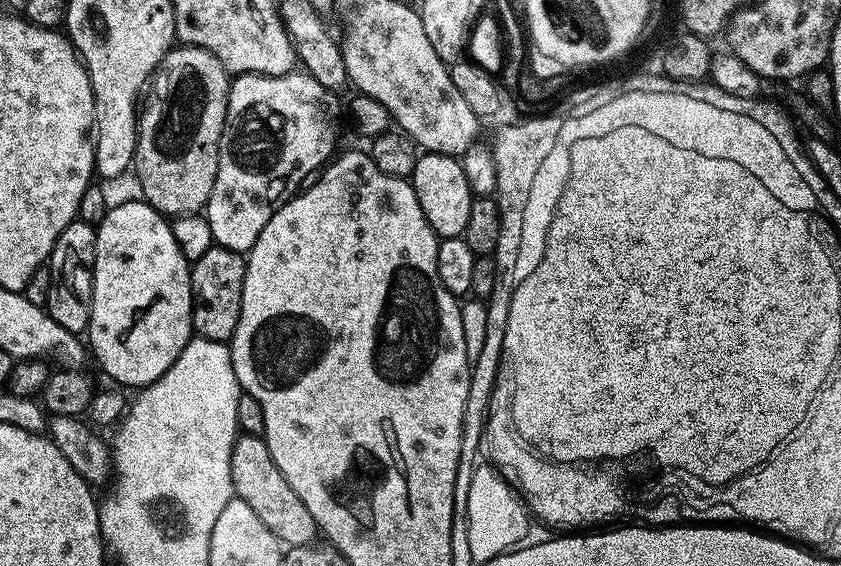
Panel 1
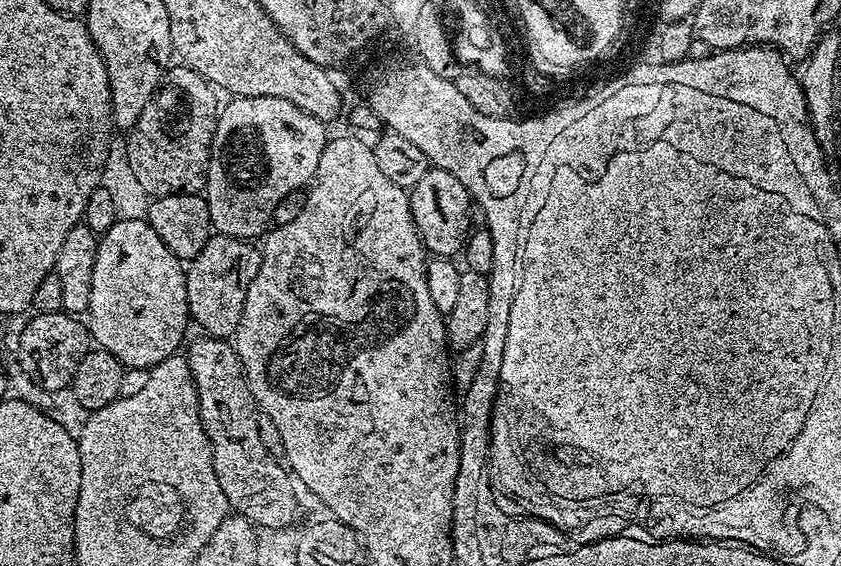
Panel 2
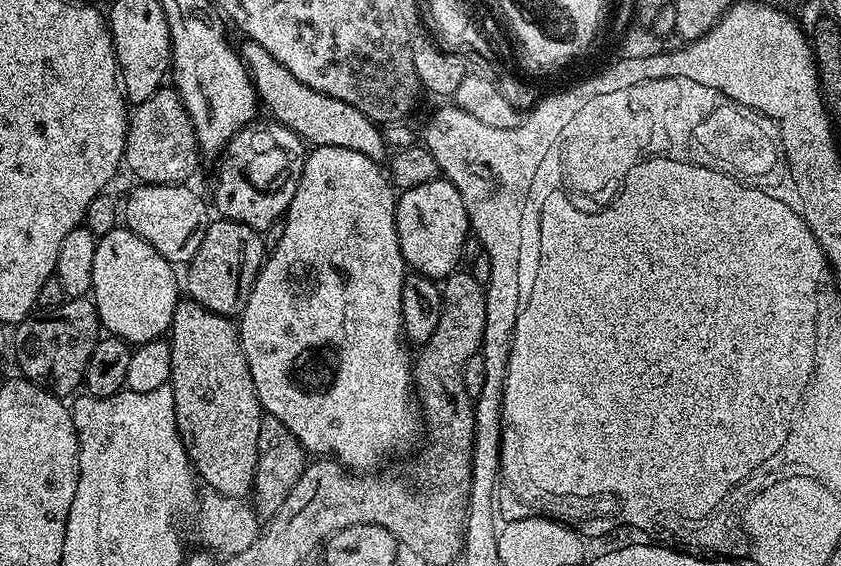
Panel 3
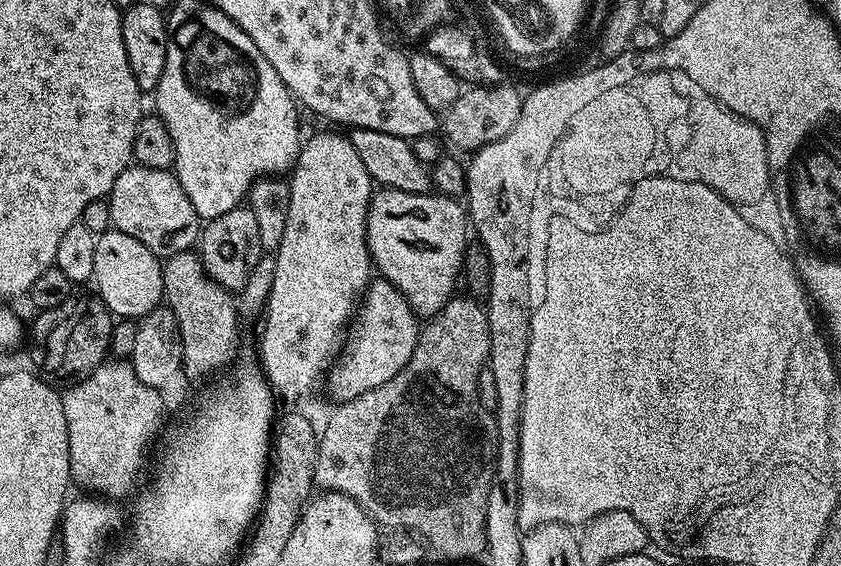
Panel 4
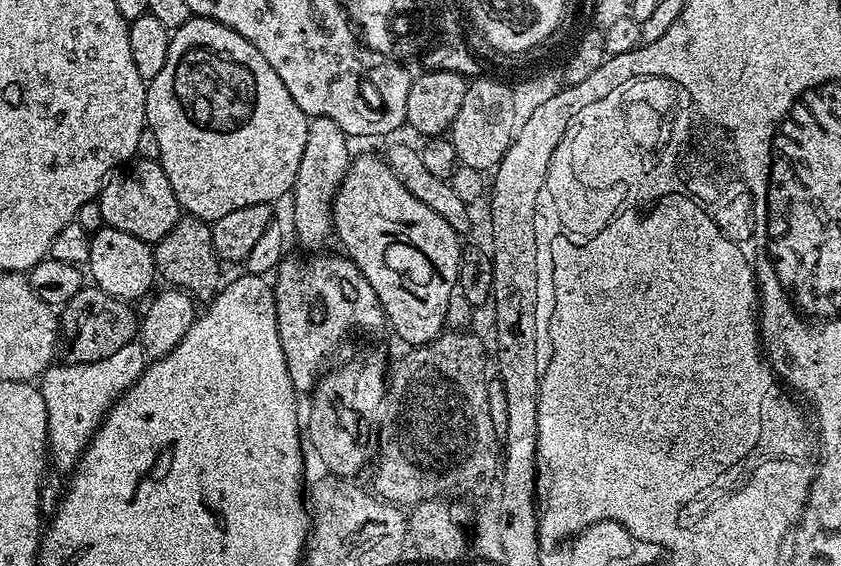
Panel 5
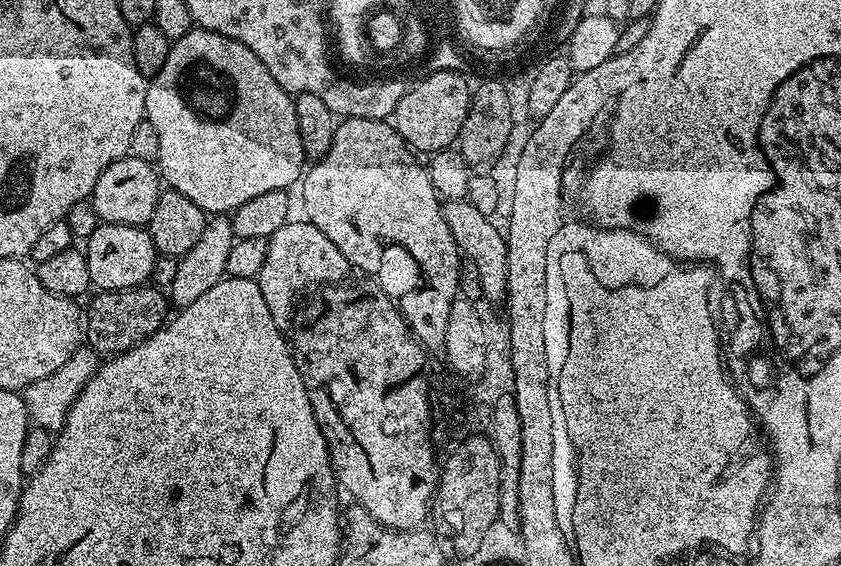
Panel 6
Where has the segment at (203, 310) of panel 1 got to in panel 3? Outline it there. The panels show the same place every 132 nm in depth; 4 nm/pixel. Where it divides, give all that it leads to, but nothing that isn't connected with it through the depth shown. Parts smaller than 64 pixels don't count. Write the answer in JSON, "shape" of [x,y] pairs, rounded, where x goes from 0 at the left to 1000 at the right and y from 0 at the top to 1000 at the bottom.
{"shape":[[[253,387],[245,406],[245,420],[240,420],[240,435],[235,435],[235,449],[231,449],[221,470],[221,516],[226,528],[260,558],[284,560],[297,527],[304,488],[314,472],[316,438],[314,445],[314,424],[309,417],[313,415],[306,405],[288,392]]]}

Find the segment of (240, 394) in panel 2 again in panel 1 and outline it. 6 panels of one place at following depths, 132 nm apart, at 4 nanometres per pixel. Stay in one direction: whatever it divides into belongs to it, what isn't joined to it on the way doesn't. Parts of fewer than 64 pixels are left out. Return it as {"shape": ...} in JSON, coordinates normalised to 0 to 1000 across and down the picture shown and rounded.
{"shape":[[[295,765],[282,772],[276,792],[275,837],[277,871],[282,882],[291,885],[334,959],[352,966],[367,961],[375,952],[373,943],[377,945],[378,935],[369,901],[360,892],[359,880],[351,873],[339,839],[331,829],[313,772]]]}

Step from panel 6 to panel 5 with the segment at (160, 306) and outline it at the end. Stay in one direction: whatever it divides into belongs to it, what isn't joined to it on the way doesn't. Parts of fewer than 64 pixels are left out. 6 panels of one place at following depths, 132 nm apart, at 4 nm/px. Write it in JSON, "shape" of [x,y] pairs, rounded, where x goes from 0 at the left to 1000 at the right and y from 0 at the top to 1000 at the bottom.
{"shape":[[[113,505],[95,511],[81,537],[75,539],[71,567],[74,629],[80,641],[114,641],[130,633],[145,611],[161,602],[164,594],[164,551],[150,530],[126,519]]]}

